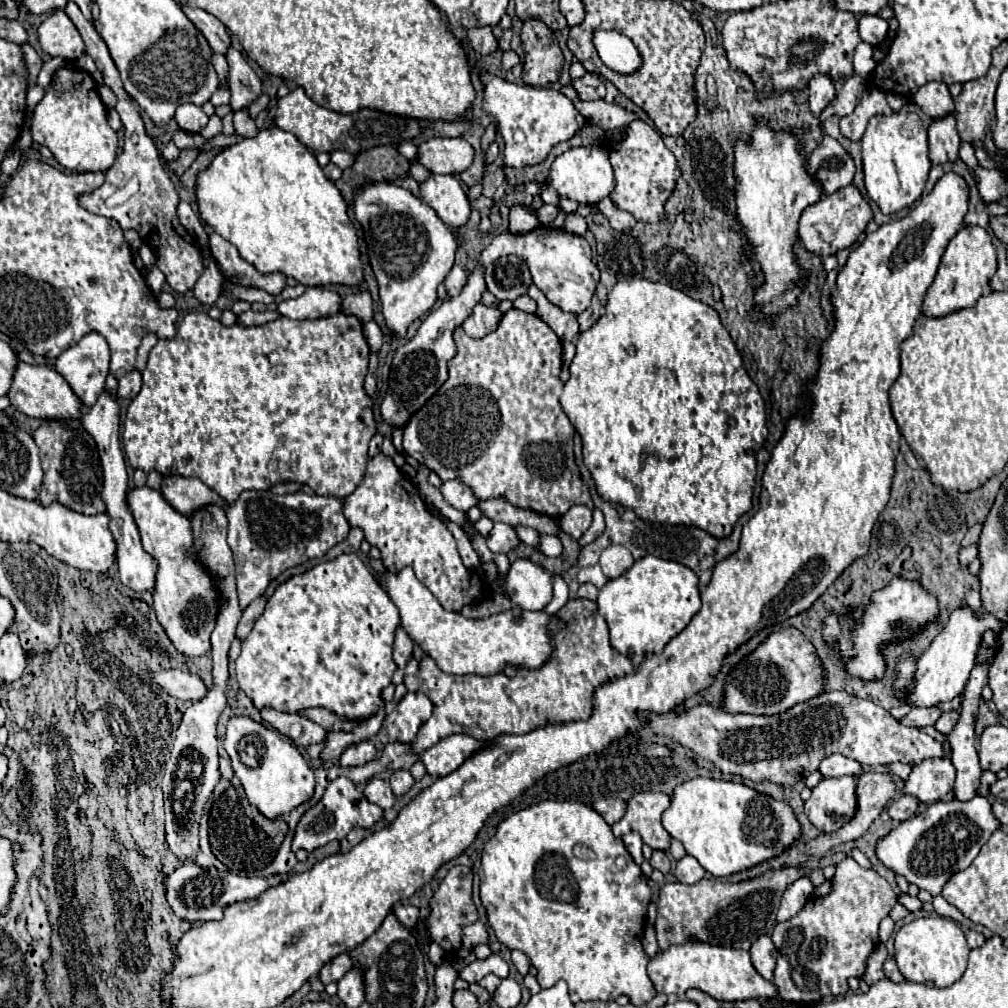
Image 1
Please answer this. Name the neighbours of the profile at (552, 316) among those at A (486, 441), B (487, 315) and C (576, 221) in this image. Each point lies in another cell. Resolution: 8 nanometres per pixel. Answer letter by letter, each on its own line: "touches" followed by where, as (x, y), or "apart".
A: touches (548, 327)
B: apart
C: apart

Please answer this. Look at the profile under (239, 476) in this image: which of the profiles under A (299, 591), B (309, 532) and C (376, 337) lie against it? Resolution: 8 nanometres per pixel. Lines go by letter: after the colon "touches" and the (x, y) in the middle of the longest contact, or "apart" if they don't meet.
A: apart
B: touches (245, 491)
C: touches (366, 339)

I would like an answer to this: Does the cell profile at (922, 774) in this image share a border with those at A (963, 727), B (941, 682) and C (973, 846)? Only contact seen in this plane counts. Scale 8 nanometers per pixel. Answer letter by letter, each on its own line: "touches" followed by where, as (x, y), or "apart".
A: touches (955, 773)
B: apart
C: touches (935, 802)

